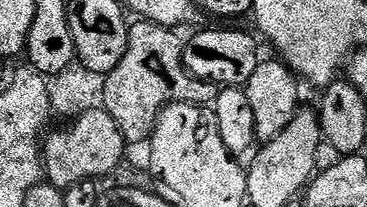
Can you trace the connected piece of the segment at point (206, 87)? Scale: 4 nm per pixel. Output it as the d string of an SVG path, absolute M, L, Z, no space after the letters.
M137 19L129 26L127 51L123 59L105 78L105 102L103 108L115 119L115 127L127 143L148 142L159 115L169 105L187 103L209 107L216 102L218 86L193 77L183 63L183 41L172 28L157 25L154 21Z

